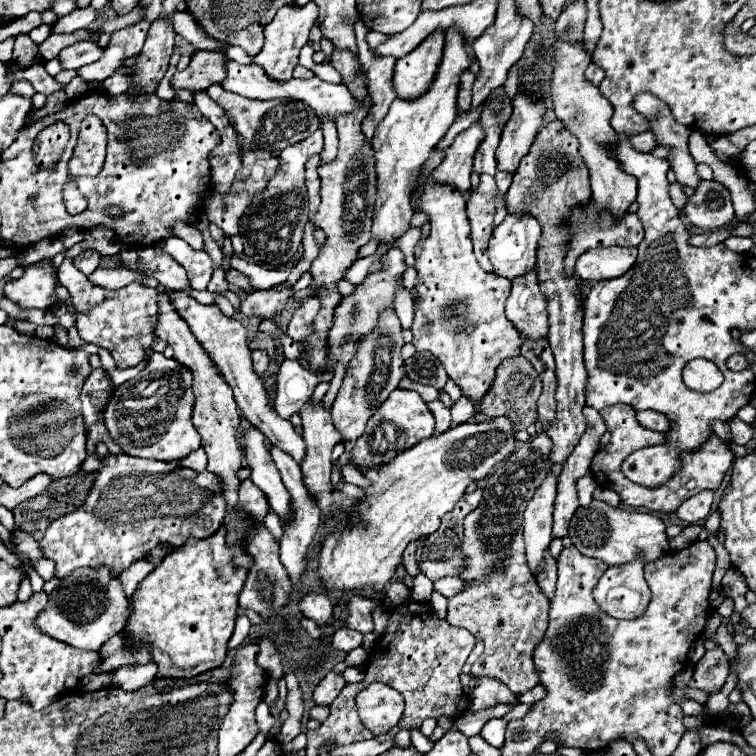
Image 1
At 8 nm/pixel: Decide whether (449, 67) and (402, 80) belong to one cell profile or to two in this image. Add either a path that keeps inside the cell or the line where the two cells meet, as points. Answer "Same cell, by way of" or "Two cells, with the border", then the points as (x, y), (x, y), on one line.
Two cells, with the border (397, 97), (404, 100), (419, 98), (430, 87), (434, 74), (436, 74), (436, 70), (442, 61), (445, 33)

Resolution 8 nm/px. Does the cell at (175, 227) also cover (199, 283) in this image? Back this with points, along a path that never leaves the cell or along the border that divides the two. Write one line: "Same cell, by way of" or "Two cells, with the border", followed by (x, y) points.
Two cells, with the border (173, 235), (176, 236), (176, 238), (181, 238), (182, 240), (185, 240), (194, 250), (203, 251)

